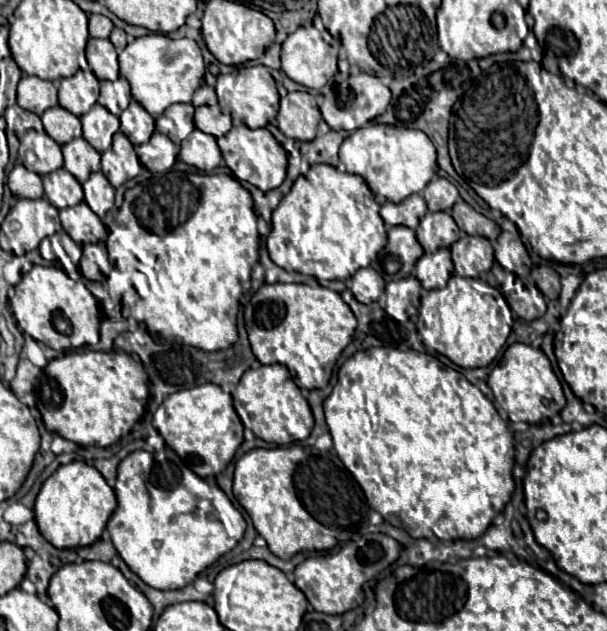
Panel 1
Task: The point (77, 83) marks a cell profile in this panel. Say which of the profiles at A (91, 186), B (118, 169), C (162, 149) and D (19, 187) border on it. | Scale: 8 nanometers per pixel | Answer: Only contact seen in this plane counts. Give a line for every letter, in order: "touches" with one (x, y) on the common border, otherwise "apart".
A: apart
B: apart
C: apart
D: apart

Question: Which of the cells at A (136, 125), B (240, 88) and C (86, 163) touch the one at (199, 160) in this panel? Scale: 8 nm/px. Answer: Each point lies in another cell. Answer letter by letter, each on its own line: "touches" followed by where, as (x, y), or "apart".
A: apart
B: apart
C: apart

